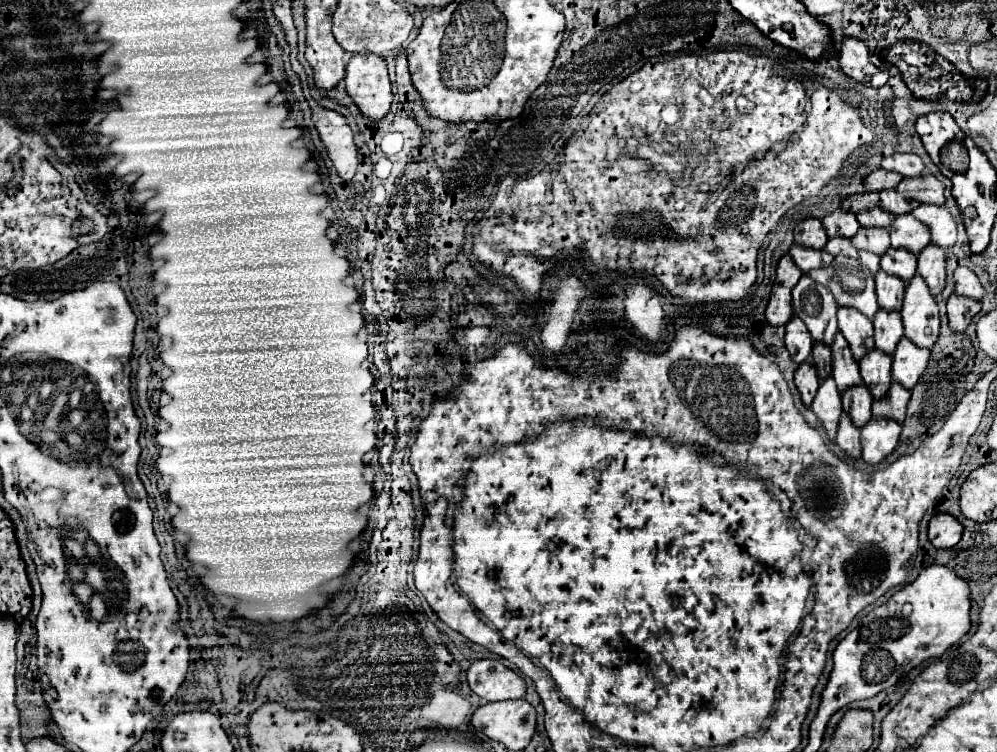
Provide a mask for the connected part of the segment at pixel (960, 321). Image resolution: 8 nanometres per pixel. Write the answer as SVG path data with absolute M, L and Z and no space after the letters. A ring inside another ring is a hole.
M951 294L947 302L947 316L949 316L949 328L963 332L971 318L981 310L981 302L975 302L973 298L963 298L961 294Z

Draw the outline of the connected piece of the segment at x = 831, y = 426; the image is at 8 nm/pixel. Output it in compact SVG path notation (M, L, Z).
M831 376L821 382L811 408L817 414L817 418L823 422L829 440L833 440L843 408L841 408L841 394L839 394L839 390L835 386L835 380Z

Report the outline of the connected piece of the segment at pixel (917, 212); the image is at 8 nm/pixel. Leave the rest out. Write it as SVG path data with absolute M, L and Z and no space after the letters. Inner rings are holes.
M919 204L911 214L931 228L931 242L933 244L937 244L945 250L953 248L953 244L957 240L957 226L955 226L947 206Z

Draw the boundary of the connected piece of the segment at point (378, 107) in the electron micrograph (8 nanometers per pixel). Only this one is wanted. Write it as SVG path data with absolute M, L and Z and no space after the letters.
M353 54L347 64L345 88L361 116L379 122L391 108L391 82L385 62L375 54Z

